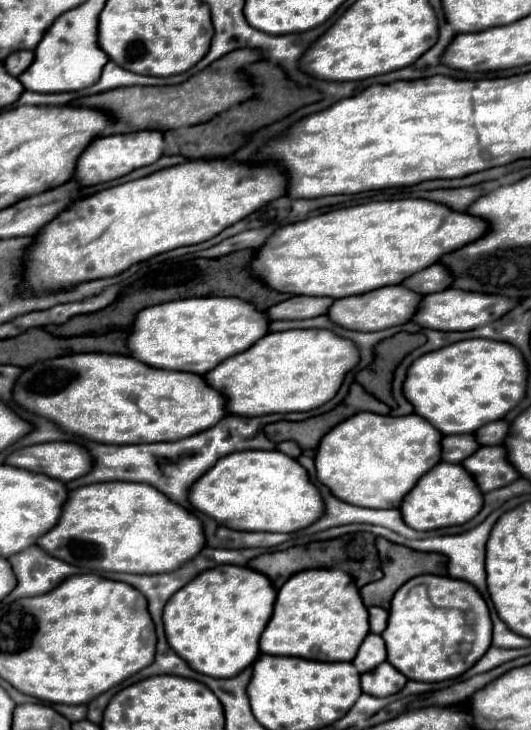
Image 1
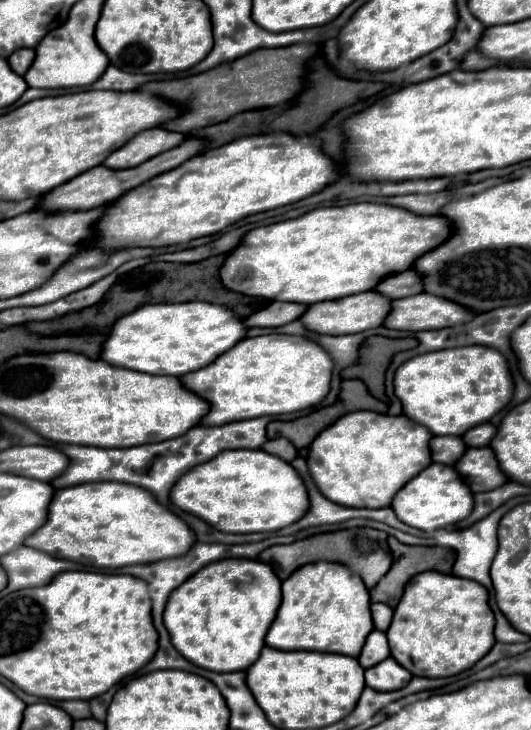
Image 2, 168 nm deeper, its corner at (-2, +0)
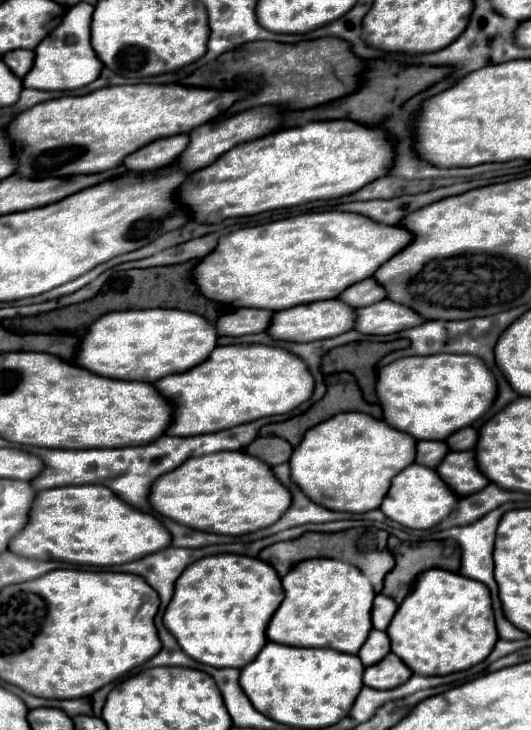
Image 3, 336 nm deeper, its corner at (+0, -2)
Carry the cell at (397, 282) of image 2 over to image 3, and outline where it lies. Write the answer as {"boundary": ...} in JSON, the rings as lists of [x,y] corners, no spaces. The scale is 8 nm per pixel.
{"boundary":[[[374,278],[362,280],[362,284],[354,284],[354,288],[346,288],[346,292],[342,292],[340,296],[340,300],[346,300],[346,304],[354,308],[370,306],[384,298],[386,298],[386,288],[382,288],[382,284],[378,284]]]}

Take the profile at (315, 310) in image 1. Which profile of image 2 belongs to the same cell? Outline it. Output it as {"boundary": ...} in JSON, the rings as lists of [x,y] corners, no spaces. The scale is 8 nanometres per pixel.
{"boundary":[[[272,302],[266,308],[252,312],[244,324],[248,328],[276,328],[276,326],[284,326],[288,322],[294,322],[302,316],[302,312],[306,310],[304,304],[294,304],[294,302]]]}

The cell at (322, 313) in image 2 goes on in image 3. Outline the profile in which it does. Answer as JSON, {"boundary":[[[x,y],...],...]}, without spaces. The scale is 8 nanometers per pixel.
{"boundary":[[[322,300],[318,304],[300,304],[298,308],[288,308],[286,312],[276,312],[268,332],[278,340],[292,342],[314,342],[340,336],[344,332],[354,330],[356,326],[356,308],[348,306],[342,300]]]}

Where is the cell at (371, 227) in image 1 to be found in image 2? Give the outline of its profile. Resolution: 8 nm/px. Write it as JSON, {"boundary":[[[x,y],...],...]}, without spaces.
{"boundary":[[[348,204],[316,208],[300,218],[276,222],[246,232],[240,244],[222,264],[220,278],[224,288],[232,292],[268,301],[296,302],[308,306],[314,302],[336,300],[372,290],[382,278],[408,270],[418,256],[440,246],[448,236],[450,222],[442,216],[416,216],[402,208],[384,204]]]}

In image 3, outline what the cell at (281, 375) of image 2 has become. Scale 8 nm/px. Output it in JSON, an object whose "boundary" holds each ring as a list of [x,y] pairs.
{"boundary":[[[266,344],[218,346],[210,360],[204,360],[198,368],[166,376],[154,382],[154,386],[172,404],[178,404],[178,416],[174,416],[174,424],[168,428],[168,434],[174,436],[218,432],[234,424],[246,424],[240,420],[288,414],[314,394],[314,378],[306,362],[284,348]]]}

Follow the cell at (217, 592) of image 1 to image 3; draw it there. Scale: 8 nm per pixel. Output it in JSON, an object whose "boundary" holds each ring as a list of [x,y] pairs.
{"boundary":[[[216,554],[206,556],[198,560],[198,564],[192,564],[182,572],[182,576],[176,582],[174,596],[166,608],[164,614],[164,626],[170,630],[170,634],[176,638],[182,652],[196,662],[214,666],[214,668],[238,668],[242,670],[250,660],[258,656],[258,652],[264,648],[266,640],[266,628],[276,612],[278,604],[282,602],[282,584],[280,576],[270,568],[266,562],[258,562],[258,558],[240,556],[240,554]]]}

